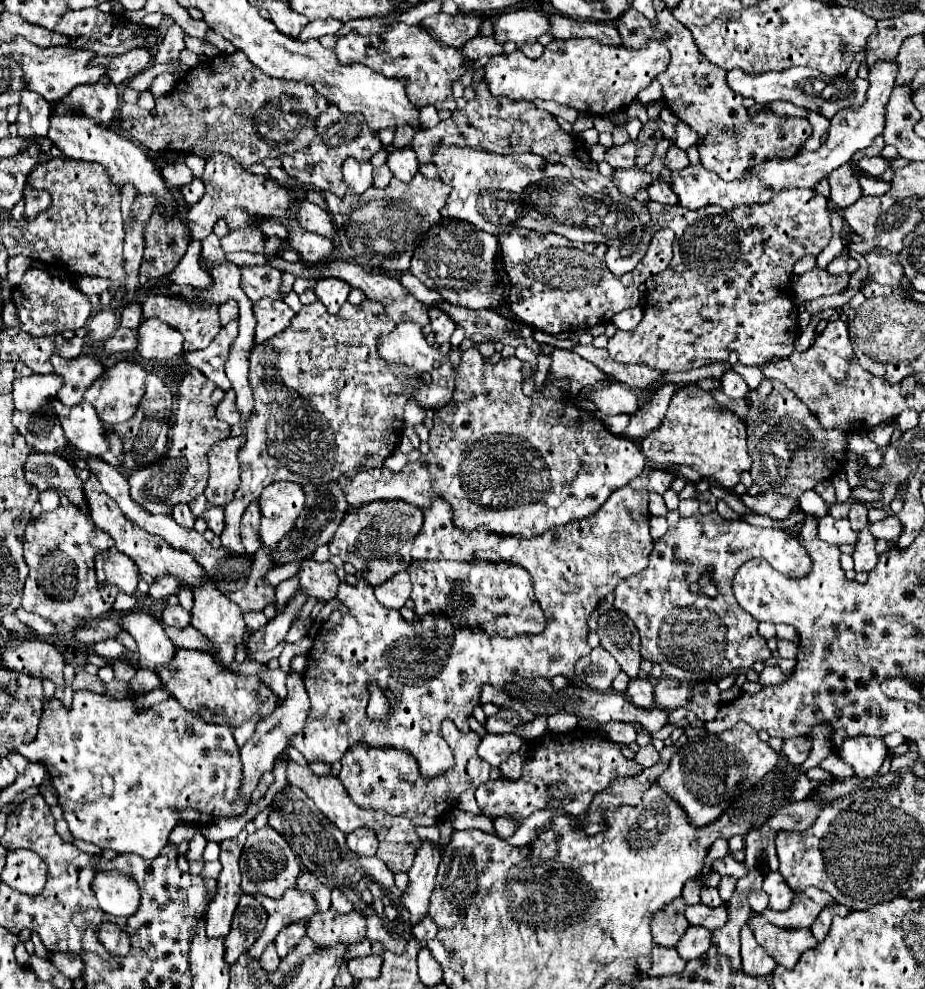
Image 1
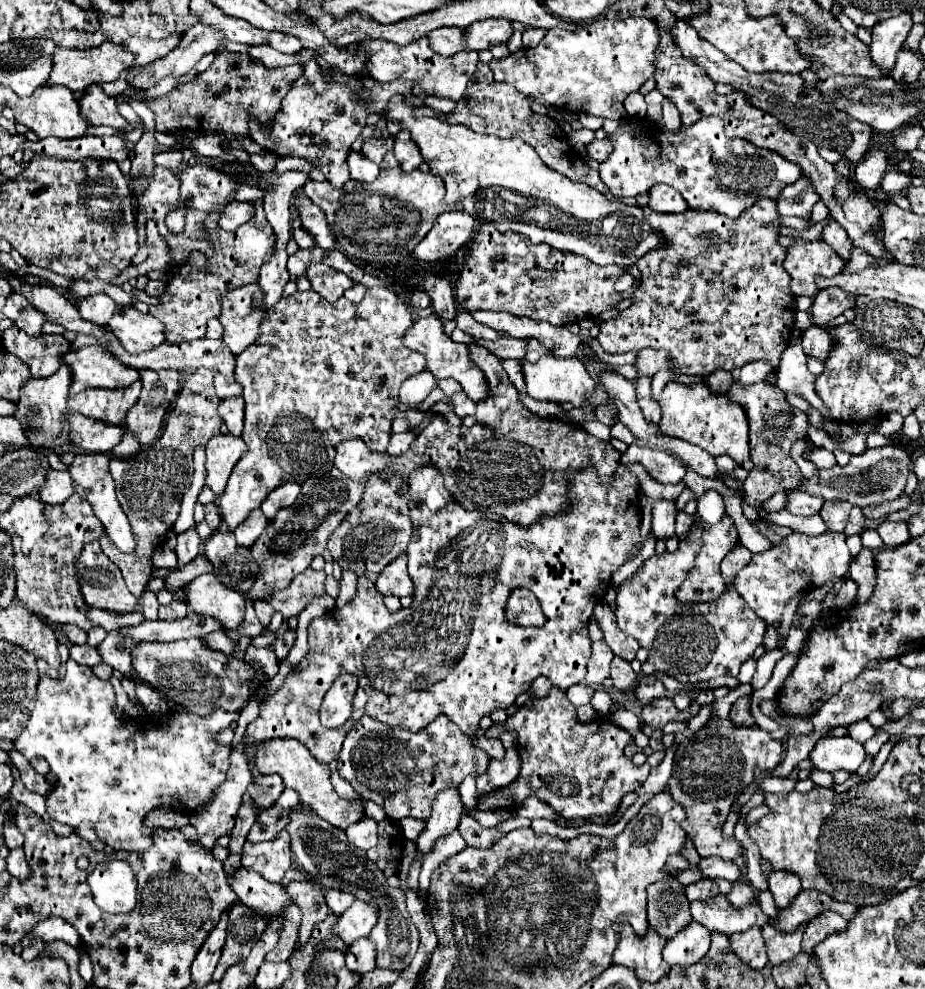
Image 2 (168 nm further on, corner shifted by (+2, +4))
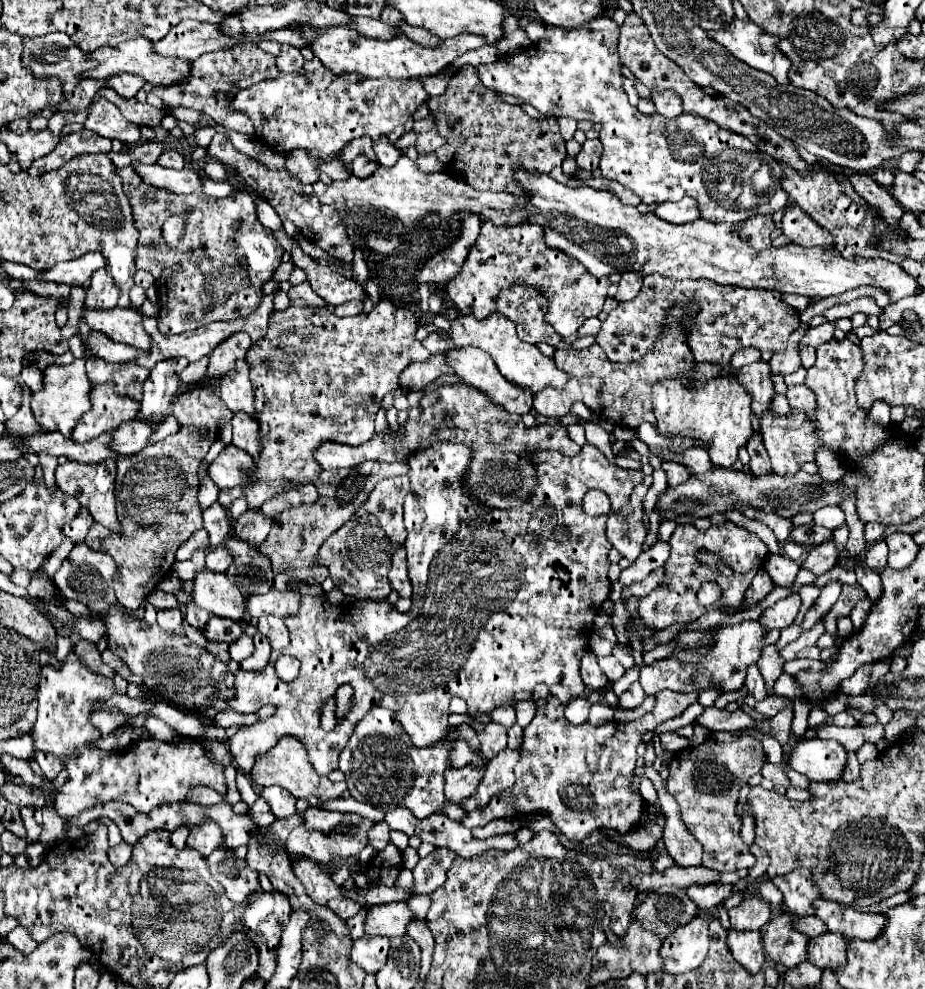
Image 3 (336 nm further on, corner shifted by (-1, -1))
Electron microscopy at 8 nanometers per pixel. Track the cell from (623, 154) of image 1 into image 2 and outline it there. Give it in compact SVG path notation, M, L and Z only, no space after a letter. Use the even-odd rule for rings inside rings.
M605 138L605 140L593 140L589 146L587 146L587 152L593 160L597 162L605 162L611 154L611 140Z

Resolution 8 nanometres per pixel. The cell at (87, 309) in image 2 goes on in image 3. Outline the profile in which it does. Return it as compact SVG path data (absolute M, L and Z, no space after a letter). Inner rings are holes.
M98 269L92 273L90 287L86 289L86 307L88 309L110 309L118 303L118 285L106 269Z

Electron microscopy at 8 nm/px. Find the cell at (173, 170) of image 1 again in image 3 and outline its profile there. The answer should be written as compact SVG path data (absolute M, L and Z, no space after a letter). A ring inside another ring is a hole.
M164 151L158 157L158 163L162 167L172 167L172 169L182 169L184 167L184 157L178 151Z

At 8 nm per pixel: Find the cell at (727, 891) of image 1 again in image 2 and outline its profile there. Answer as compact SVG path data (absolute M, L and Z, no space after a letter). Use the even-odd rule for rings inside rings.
M743 880L733 882L733 888L731 888L729 894L727 894L727 900L729 900L733 906L737 906L737 908L747 906L747 904L753 904L755 898L757 898L757 890L755 890L751 884L743 882Z

